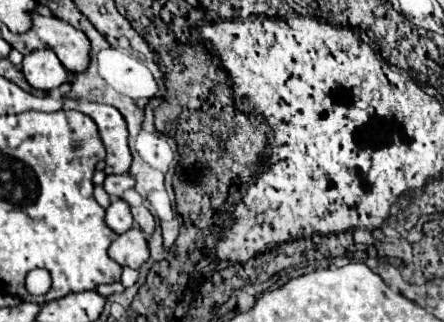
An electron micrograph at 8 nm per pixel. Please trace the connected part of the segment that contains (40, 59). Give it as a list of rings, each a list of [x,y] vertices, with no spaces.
[[[38,49],[26,55],[22,61],[22,73],[26,81],[40,91],[56,89],[68,81],[68,73],[62,67],[60,59],[54,55],[54,51],[46,49]]]

